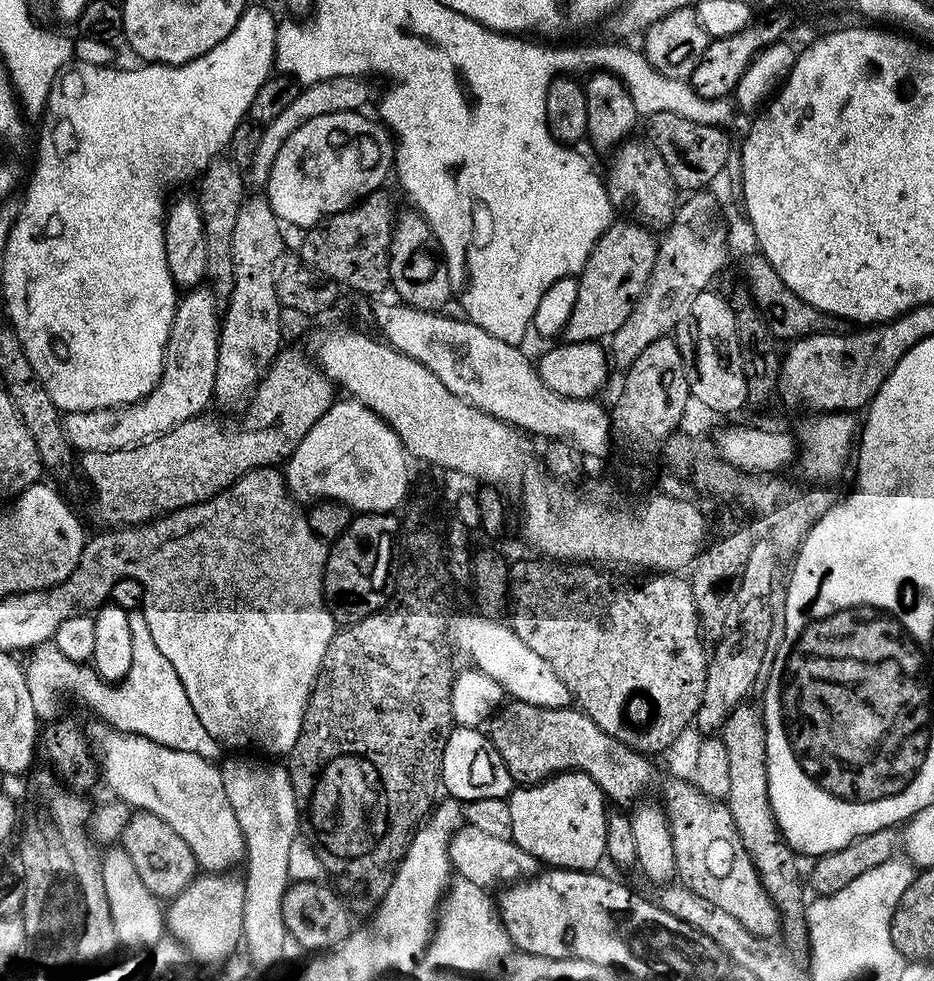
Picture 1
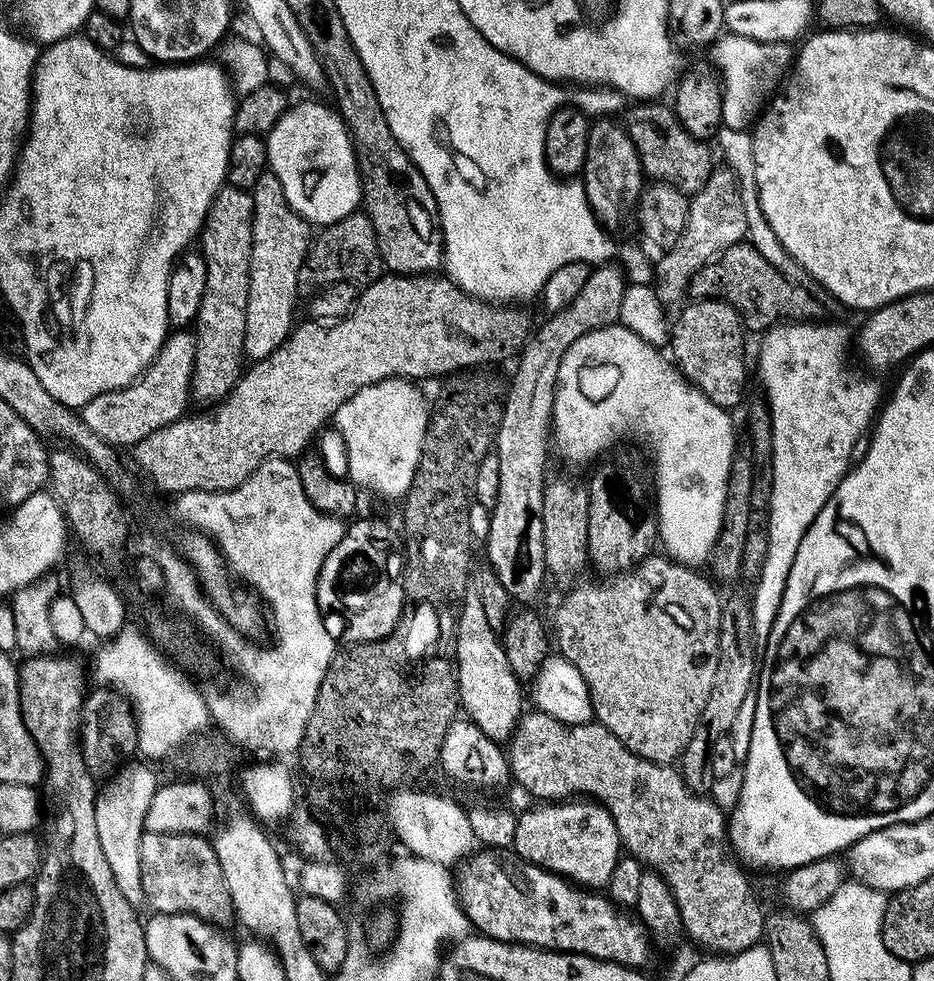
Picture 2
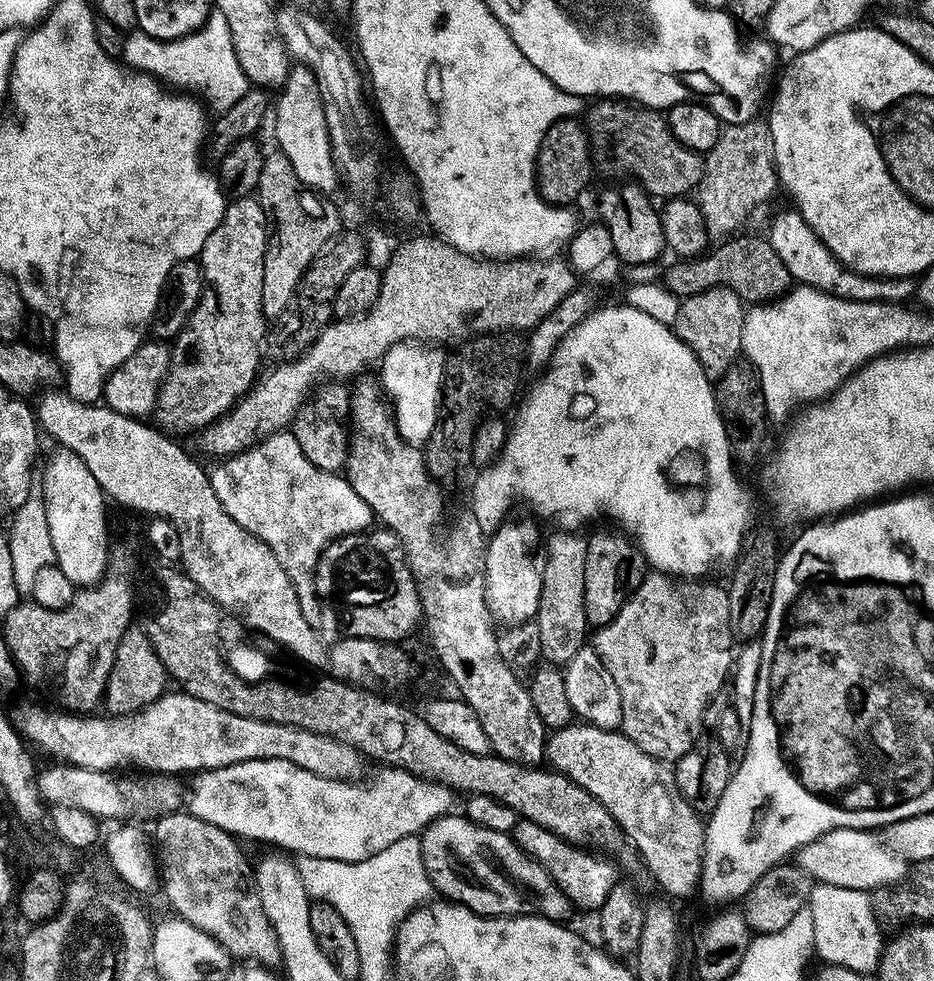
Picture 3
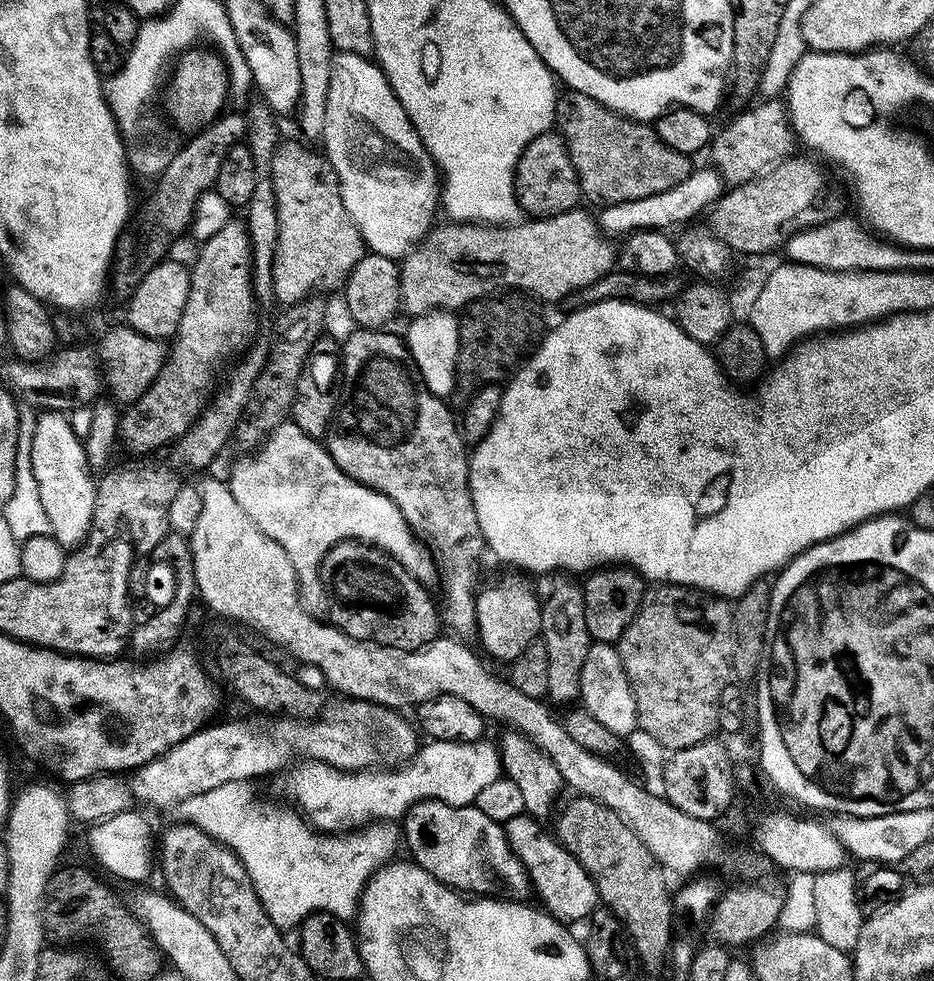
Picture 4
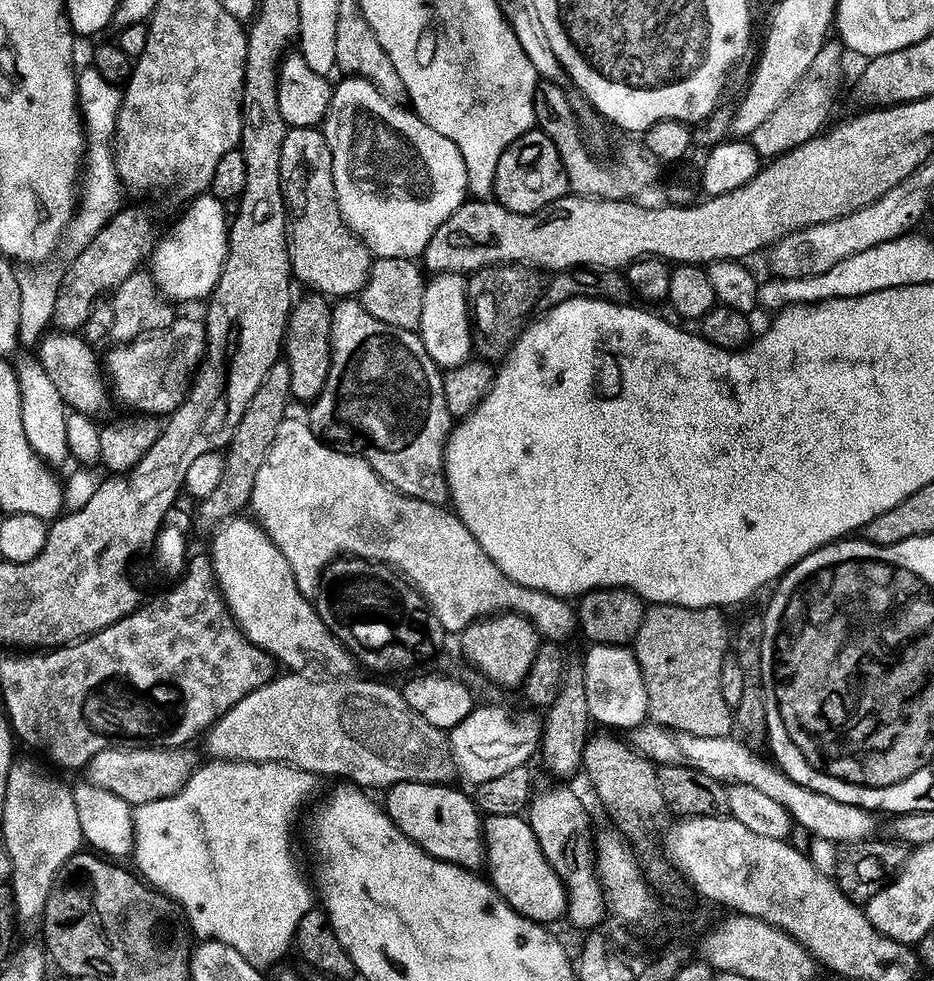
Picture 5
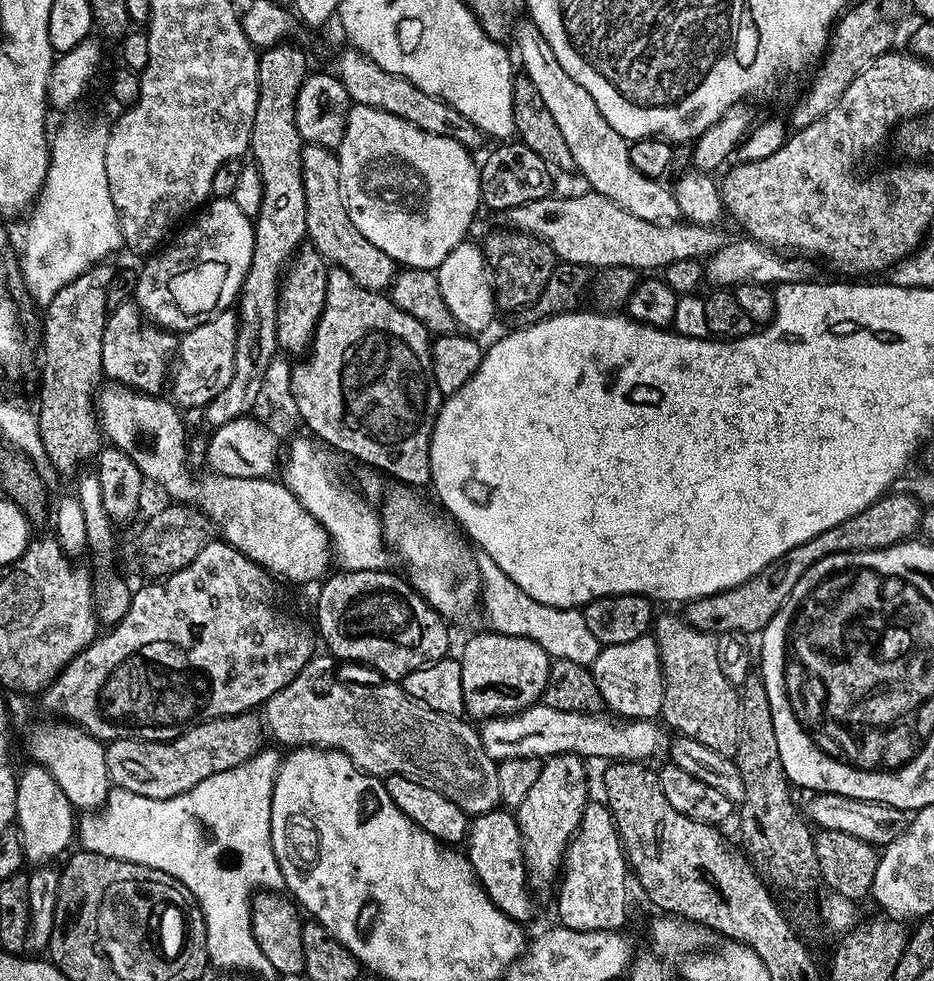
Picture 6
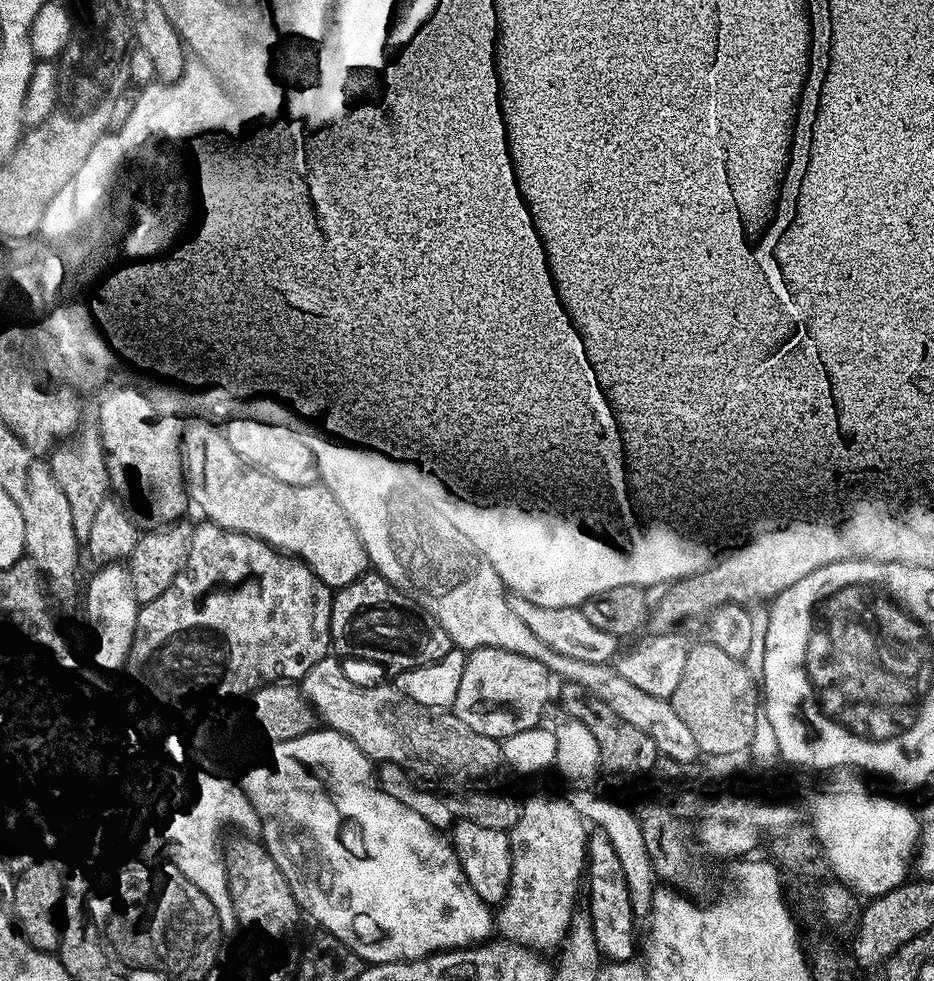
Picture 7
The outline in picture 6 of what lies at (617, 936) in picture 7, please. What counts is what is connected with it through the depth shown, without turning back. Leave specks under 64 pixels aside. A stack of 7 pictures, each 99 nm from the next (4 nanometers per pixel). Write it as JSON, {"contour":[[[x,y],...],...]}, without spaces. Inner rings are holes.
{"contour":[[[604,802],[586,803],[580,826],[568,842],[562,879],[555,893],[559,923],[570,930],[583,932],[615,932],[623,929],[623,924],[628,920],[628,878],[630,882],[630,869],[611,810]]]}

